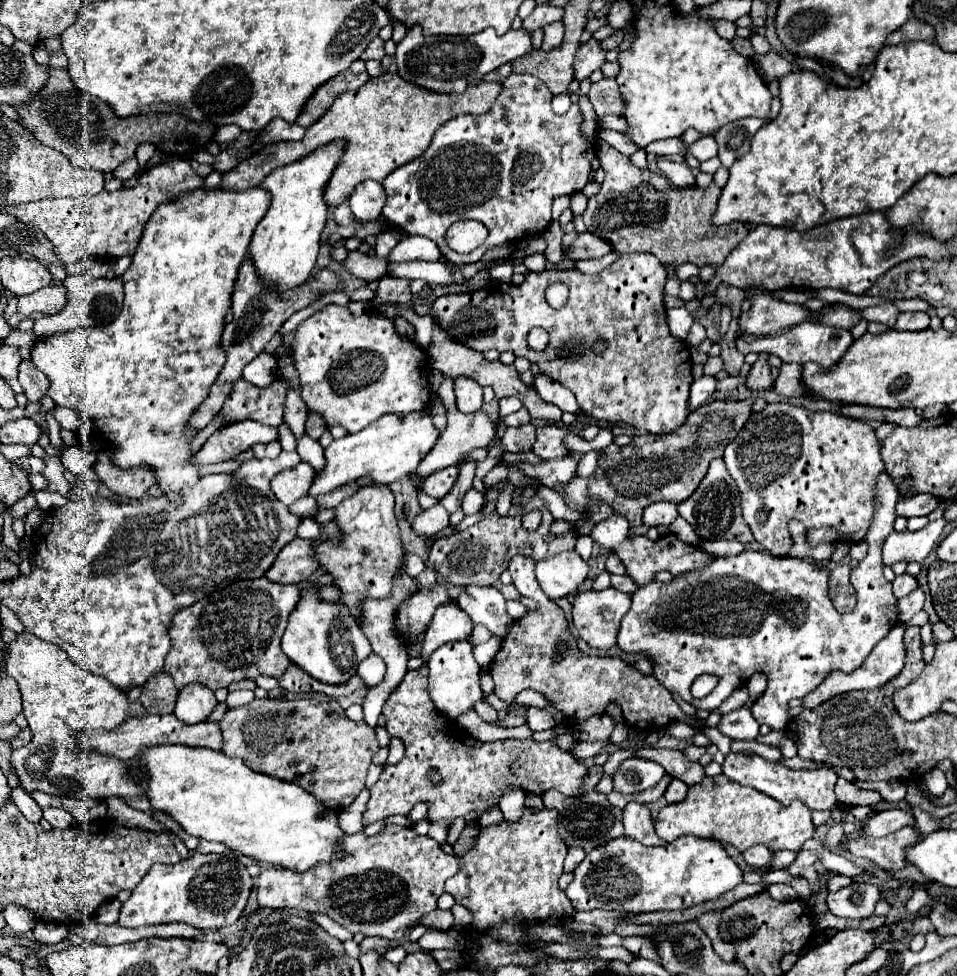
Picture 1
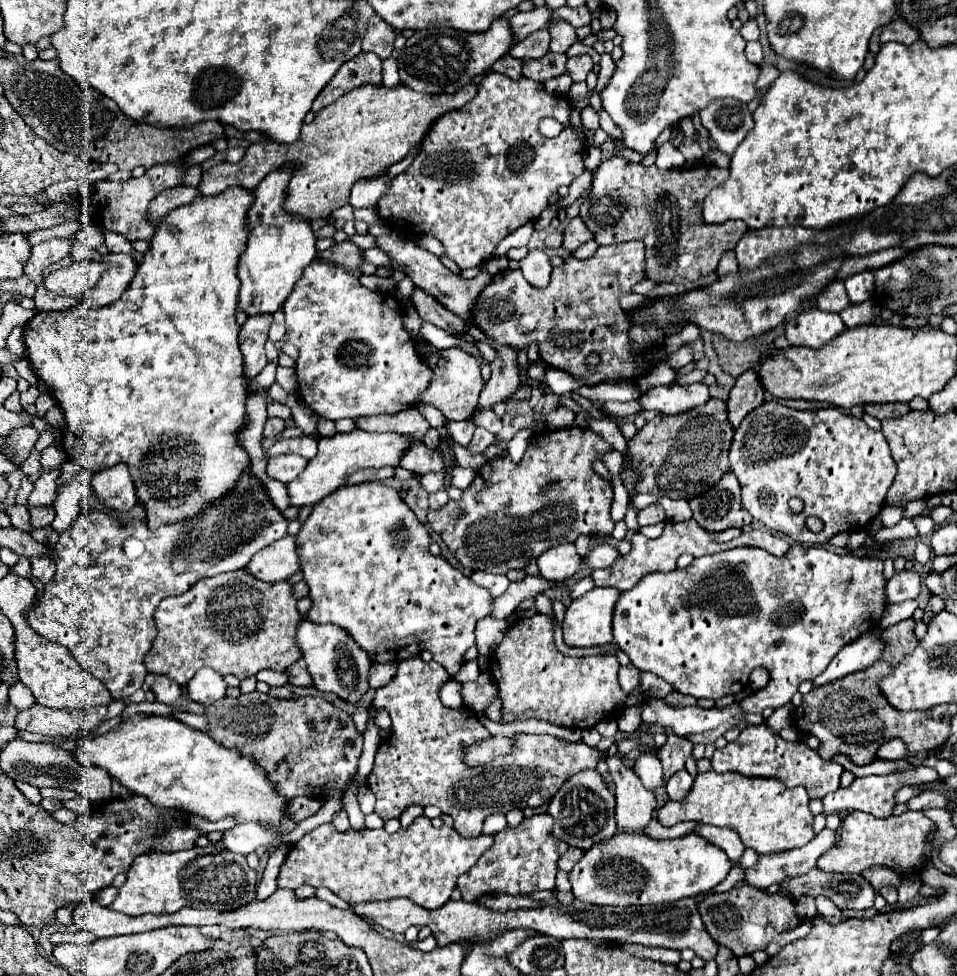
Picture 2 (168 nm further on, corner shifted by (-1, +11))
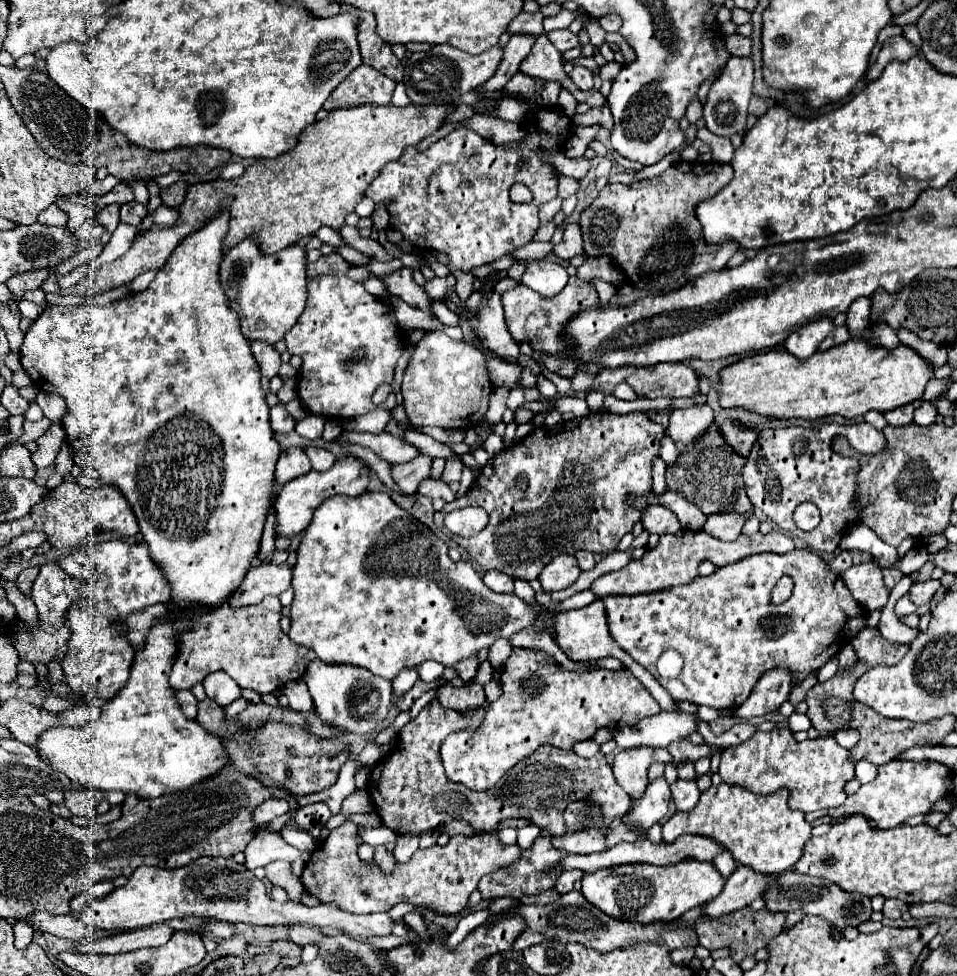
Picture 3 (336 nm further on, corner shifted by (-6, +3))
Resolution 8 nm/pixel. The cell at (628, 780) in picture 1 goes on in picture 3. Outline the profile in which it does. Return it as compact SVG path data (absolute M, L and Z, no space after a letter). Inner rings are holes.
M659 777L649 783L639 805L635 805L627 813L627 817L623 817L623 821L635 831L645 831L667 815L669 801L671 801L671 787L665 781L665 777Z

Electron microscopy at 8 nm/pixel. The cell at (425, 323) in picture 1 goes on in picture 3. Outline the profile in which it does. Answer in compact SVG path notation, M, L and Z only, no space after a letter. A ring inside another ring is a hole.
M339 247L337 249L337 253L339 255L343 255L351 265L355 265L355 267L369 267L369 263L371 263L371 259L369 257L365 257L363 253L359 253L359 251L355 251L353 247Z

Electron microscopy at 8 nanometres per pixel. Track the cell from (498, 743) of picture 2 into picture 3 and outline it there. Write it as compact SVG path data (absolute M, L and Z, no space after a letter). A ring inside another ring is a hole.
M513 649L501 669L501 689L503 695L485 713L477 731L451 733L441 745L447 777L475 791L493 787L505 771L541 745L571 749L575 743L591 739L599 727L619 729L635 725L659 711L659 703L629 669L567 671L541 649Z

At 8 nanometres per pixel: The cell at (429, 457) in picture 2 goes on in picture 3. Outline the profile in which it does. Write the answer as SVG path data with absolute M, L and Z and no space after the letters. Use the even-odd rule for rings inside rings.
M343 431L341 433L341 439L347 439L351 443L359 443L363 447L369 447L371 451L375 451L381 459L385 459L387 463L391 465L397 465L397 463L409 463L413 461L415 457L421 455L421 451L407 443L405 439L399 439L397 435L393 433L379 433L379 435L371 435L371 433L349 433L349 431Z

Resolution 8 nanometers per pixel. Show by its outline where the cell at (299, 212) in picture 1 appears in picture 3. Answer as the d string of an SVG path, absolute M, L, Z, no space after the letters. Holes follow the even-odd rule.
M249 235L235 247L231 247L221 263L221 283L231 301L231 309L241 319L241 331L247 339L267 341L275 345L291 325L299 319L307 301L307 251L301 245L285 247L273 255L261 251L255 245L255 237Z

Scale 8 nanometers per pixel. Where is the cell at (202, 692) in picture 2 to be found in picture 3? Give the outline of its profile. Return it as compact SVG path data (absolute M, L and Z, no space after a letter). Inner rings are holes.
M221 671L219 673L209 673L203 679L203 687L205 687L207 697L221 707L227 707L229 703L233 703L235 699L241 697L241 687L235 685L235 681Z

